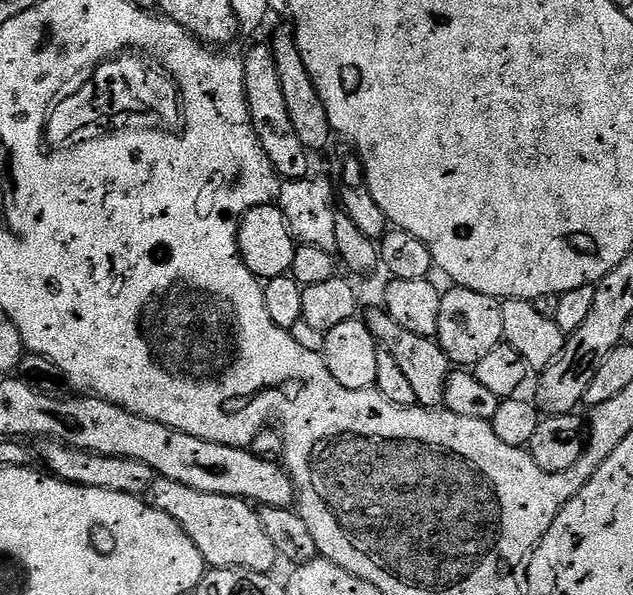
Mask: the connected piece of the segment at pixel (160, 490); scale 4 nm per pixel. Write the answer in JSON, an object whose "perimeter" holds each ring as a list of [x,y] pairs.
{"perimeter":[[[159,477],[153,478],[146,499],[182,525],[186,537],[194,541],[209,568],[268,573],[278,563],[274,544],[270,537],[266,537],[266,529],[262,529],[259,510],[245,500],[190,489],[186,485],[178,485],[178,481]]]}

